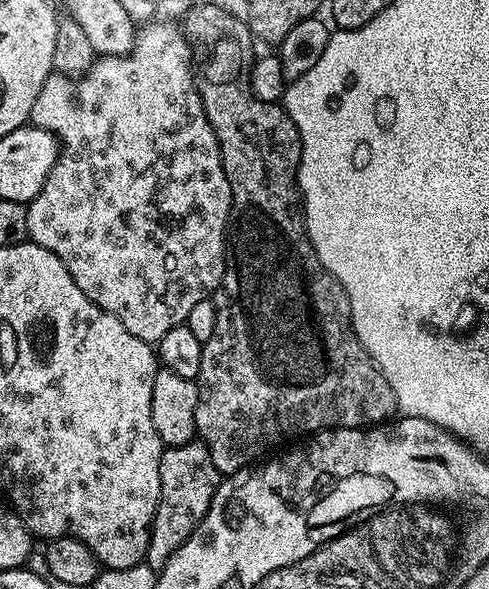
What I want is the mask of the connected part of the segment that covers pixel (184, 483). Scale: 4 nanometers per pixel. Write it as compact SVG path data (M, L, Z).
M202 442L182 444L176 448L164 447L159 460L161 470L161 494L155 517L151 523L151 537L147 547L147 563L156 570L165 567L169 558L193 534L193 530L205 518L209 502L219 488L221 474L209 458L209 450Z

